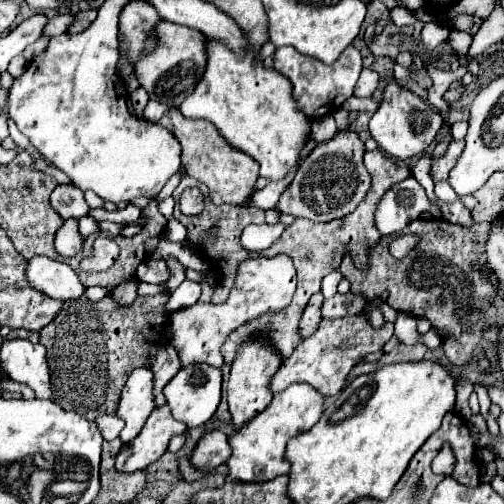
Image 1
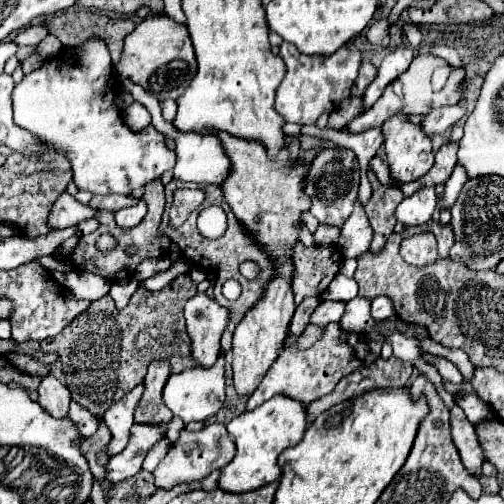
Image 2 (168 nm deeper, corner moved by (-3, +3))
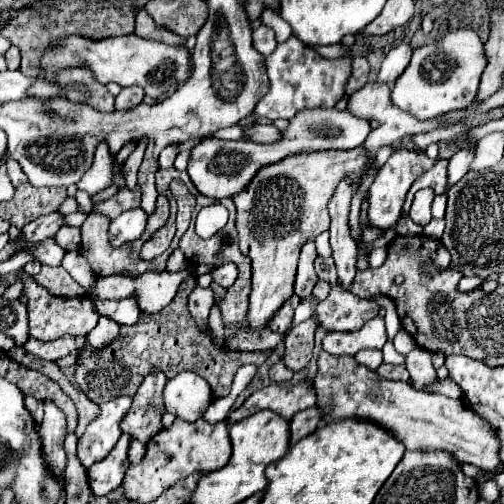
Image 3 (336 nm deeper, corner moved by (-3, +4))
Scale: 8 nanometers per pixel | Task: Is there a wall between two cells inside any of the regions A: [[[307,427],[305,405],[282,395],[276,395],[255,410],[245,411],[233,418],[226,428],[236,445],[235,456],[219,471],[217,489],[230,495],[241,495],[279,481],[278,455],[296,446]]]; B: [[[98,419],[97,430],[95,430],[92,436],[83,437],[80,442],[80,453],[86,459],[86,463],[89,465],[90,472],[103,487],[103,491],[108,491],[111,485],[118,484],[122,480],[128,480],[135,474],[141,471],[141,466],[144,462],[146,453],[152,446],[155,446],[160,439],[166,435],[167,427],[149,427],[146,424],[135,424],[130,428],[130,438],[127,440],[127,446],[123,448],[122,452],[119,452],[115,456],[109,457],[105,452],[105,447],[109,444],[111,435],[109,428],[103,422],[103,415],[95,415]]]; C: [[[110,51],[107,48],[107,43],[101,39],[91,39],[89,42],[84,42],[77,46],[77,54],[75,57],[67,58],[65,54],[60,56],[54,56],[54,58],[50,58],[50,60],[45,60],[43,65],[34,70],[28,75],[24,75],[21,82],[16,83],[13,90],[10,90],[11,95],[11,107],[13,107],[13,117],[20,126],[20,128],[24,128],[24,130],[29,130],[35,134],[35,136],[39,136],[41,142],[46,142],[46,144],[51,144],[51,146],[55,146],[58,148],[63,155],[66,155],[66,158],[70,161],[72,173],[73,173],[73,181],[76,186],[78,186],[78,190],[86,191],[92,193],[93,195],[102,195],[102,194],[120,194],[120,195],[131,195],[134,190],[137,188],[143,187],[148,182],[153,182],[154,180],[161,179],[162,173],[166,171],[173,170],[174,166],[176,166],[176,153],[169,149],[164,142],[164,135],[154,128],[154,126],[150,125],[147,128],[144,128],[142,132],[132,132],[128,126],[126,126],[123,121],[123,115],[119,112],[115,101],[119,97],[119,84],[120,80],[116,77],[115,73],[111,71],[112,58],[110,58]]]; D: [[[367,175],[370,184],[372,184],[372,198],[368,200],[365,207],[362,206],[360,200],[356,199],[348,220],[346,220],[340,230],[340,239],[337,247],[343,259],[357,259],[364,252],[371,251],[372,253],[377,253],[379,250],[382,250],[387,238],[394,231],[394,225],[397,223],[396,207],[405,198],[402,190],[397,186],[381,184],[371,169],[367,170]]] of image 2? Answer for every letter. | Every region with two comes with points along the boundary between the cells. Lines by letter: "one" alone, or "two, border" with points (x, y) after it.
A: one
B: two, border (109, 457), (104, 466), (104, 479), (110, 485)
C: one
D: two, border (365, 207), (364, 212), (372, 232), (369, 250)

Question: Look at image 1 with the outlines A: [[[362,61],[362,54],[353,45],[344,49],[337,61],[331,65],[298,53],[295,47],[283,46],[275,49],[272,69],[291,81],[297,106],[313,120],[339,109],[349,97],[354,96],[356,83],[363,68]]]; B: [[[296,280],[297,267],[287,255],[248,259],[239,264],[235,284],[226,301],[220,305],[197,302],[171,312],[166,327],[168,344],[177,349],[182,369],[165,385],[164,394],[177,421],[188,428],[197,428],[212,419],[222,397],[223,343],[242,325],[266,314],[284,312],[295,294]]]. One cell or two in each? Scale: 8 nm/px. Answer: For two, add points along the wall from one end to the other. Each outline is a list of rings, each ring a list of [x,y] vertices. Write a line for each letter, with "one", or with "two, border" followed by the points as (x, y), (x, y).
A: one
B: two, border (182, 366), (192, 362), (207, 362), (220, 368)

